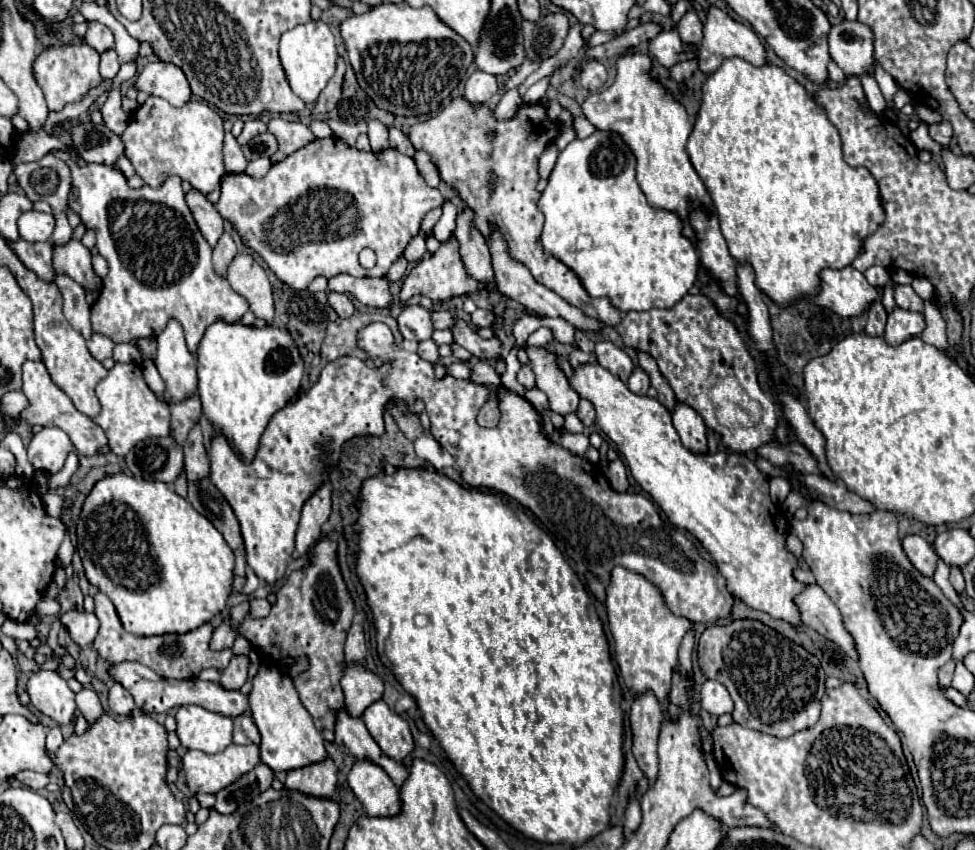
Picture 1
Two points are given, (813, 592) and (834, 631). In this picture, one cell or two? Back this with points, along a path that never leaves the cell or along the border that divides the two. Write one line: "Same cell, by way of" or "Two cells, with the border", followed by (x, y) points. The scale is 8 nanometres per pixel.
Same cell, by way of (819, 611)

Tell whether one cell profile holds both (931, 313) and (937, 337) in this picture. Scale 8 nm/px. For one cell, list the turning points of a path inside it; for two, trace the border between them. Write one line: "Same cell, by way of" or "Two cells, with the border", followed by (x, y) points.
Same cell, by way of (935, 325)

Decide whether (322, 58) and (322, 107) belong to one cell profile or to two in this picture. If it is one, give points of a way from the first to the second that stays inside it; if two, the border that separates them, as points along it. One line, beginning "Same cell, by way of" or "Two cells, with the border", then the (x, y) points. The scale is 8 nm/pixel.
Two cells, with the border (313, 107), (327, 82), (335, 75), (336, 63), (340, 57)

